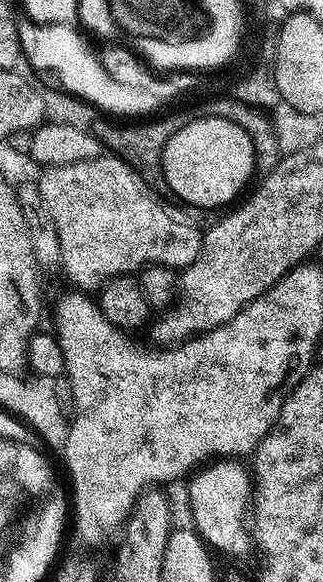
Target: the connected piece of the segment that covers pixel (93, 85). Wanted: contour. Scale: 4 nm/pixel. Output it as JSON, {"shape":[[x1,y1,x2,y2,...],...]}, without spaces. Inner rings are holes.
{"shape":[[28,18,22,19,17,26,21,55,37,72,46,72,58,80,64,91,79,96,94,108,105,112,122,112,126,117,133,118,133,100,125,100,121,96,120,79,108,72,97,61,89,44,77,33,78,29,71,24,38,24]]}

